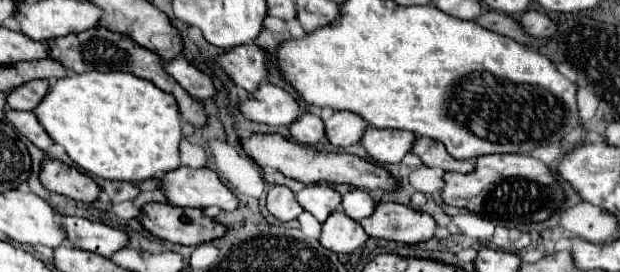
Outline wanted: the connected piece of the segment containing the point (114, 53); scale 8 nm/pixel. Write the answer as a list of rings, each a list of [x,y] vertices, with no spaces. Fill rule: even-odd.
[[[89,28],[89,30],[79,32],[79,34],[51,38],[45,44],[49,46],[49,58],[57,60],[69,74],[87,72],[87,70],[101,70],[101,72],[121,70],[121,72],[135,74],[137,78],[143,78],[143,80],[153,82],[163,92],[173,94],[175,100],[177,100],[181,118],[185,122],[189,122],[193,126],[203,126],[205,124],[203,106],[197,100],[193,100],[191,96],[187,96],[187,92],[183,92],[183,88],[179,88],[179,84],[175,84],[175,80],[171,80],[169,76],[165,76],[163,66],[159,64],[159,56],[155,56],[155,52],[149,52],[145,48],[139,48],[139,44],[135,44],[131,38],[119,36],[117,32],[111,32],[107,28]]]

